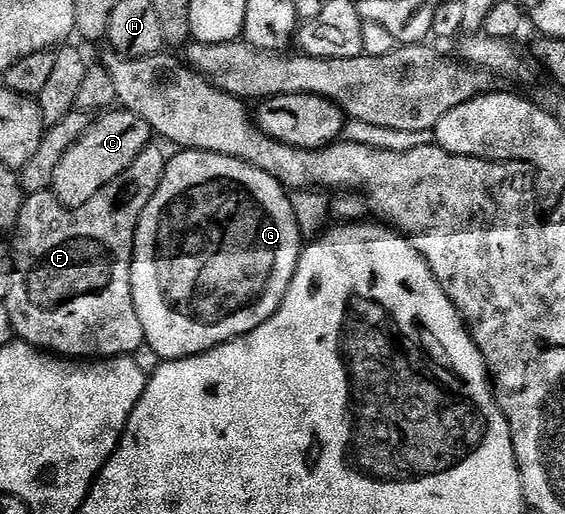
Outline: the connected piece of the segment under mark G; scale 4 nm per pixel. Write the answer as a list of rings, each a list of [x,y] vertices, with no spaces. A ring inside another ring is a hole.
[[[181,149],[173,158],[171,155],[167,159],[164,175],[158,184],[158,192],[154,192],[150,204],[146,204],[140,223],[136,226],[136,247],[132,253],[132,295],[138,320],[142,320],[145,343],[150,348],[154,348],[154,352],[158,352],[160,359],[177,362],[179,358],[198,356],[238,336],[246,336],[246,332],[254,332],[258,324],[266,324],[266,320],[270,320],[274,312],[278,312],[294,280],[301,249],[302,237],[298,221],[295,220],[294,208],[291,207],[289,191],[277,178],[262,172],[262,168],[252,166],[248,162],[205,150]]]

